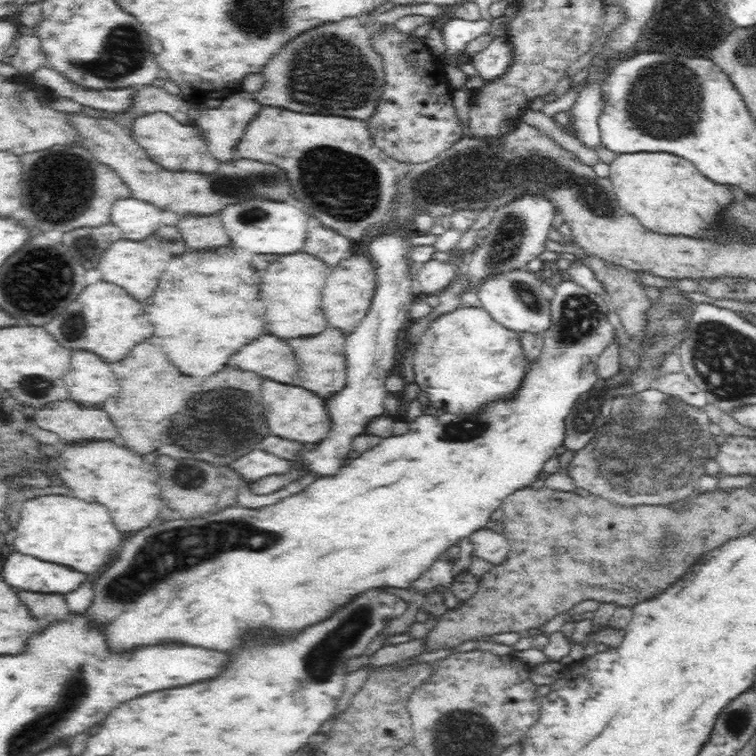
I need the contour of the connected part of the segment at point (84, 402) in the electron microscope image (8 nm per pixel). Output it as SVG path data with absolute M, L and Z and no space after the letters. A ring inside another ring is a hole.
M73 352L71 369L65 374L67 400L79 408L103 408L106 400L118 394L118 382L108 363L92 353Z

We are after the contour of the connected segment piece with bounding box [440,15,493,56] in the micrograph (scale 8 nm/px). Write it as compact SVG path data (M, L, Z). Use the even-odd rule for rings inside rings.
M485 15L480 22L464 21L451 17L440 31L447 48L446 53L454 56L459 53L468 41L482 35L489 35L492 25L488 15Z

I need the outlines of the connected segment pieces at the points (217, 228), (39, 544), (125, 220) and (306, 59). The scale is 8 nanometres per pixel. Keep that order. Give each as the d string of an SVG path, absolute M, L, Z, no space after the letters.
M218 213L212 216L182 215L174 229L187 250L228 246L231 242Z
M40 496L36 500L28 500L21 504L20 520L14 523L16 526L16 540L14 540L14 550L26 556L34 556L40 558L44 562L54 562L54 564L62 564L68 568L74 568L78 572L98 572L102 570L102 566L108 564L110 552L112 558L114 554L120 550L122 546L122 532L114 526L114 520L110 516L110 512L100 506L100 504L90 504L84 502L80 498L70 498L70 496Z
M128 196L125 199L117 200L111 206L111 222L123 234L123 238L129 241L142 242L157 234L164 226L162 224L162 210L149 202Z
M361 16L344 18L340 21L322 22L294 36L284 44L274 58L262 70L264 86L252 94L260 106L276 106L302 114L324 114L324 116L341 116L369 121L376 116L380 98L386 90L385 58L377 49L375 27L367 26Z

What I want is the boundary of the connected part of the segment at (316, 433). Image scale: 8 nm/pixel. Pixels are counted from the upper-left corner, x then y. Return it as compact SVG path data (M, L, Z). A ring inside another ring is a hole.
M264 380L262 382L262 400L266 406L266 420L268 420L270 434L276 434L276 436L288 438L288 440L296 440L302 444L314 445L322 442L322 438L326 438L326 434L330 430L330 418L326 414L324 400L318 398L317 394L312 394L304 388ZM268 408L270 408L270 414L268 414Z

